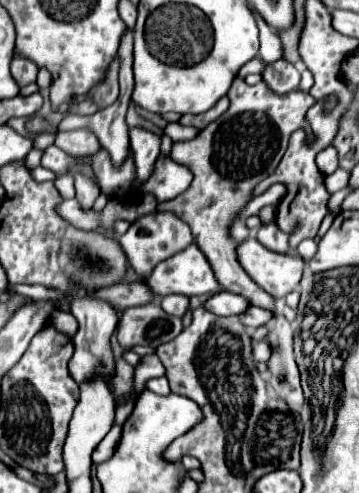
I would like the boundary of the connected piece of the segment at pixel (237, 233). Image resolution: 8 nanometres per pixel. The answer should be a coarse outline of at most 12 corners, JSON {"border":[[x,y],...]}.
{"border":[[243,220],[229,226],[229,238],[243,242],[249,236],[249,228]]}

